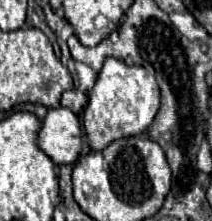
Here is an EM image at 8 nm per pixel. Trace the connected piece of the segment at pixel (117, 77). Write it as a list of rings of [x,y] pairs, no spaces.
[[[107,58],[99,78],[89,92],[89,104],[83,112],[83,128],[91,150],[103,150],[117,138],[137,136],[147,130],[159,110],[159,86],[143,66],[127,66],[123,60]]]

